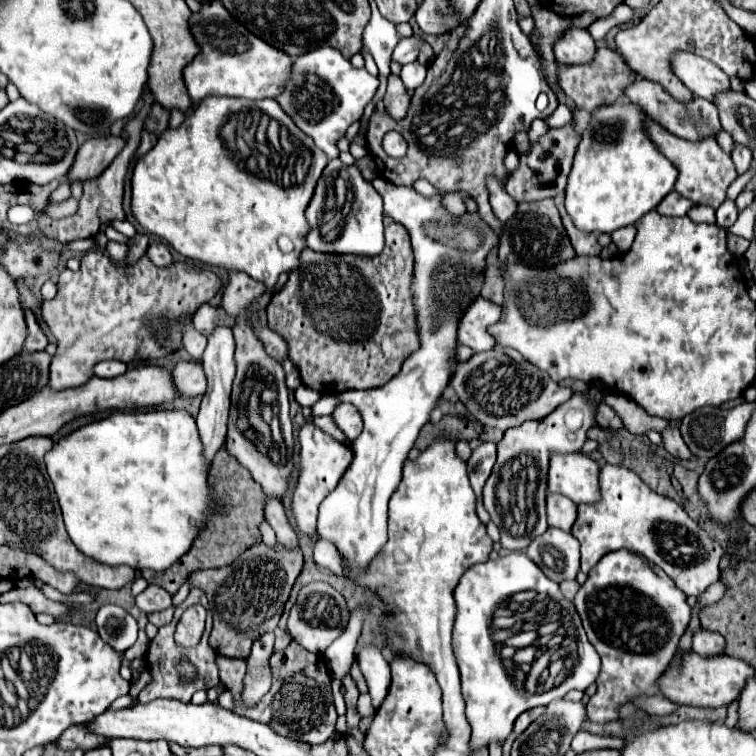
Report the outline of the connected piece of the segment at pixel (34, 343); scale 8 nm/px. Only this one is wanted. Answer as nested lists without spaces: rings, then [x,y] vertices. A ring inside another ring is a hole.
[[[26,309],[26,323],[28,323],[28,337],[24,343],[26,351],[42,351],[48,345],[48,339],[44,335],[44,331],[40,329],[34,313],[30,309]]]

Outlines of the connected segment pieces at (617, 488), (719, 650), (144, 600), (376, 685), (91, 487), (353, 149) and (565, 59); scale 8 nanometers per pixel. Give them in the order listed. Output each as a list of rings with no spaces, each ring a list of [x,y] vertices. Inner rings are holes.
[[[602,465],[600,469],[600,493],[602,499],[594,505],[578,505],[578,519],[572,527],[572,535],[580,541],[580,551],[582,551],[582,571],[588,573],[606,553],[618,551],[618,549],[628,549],[634,553],[644,555],[652,563],[656,563],[664,573],[680,587],[686,595],[700,595],[706,591],[708,585],[716,583],[720,577],[720,559],[724,557],[724,547],[710,539],[706,529],[688,517],[688,513],[674,503],[672,499],[658,495],[652,491],[634,471],[618,465]]]
[[[696,631],[692,637],[692,649],[700,657],[718,657],[724,655],[724,637],[712,631]]]
[[[148,585],[138,597],[136,597],[136,605],[140,611],[144,613],[154,613],[154,611],[164,611],[172,605],[172,595],[168,595],[168,591],[164,591],[162,587],[156,585]]]
[[[368,645],[368,647],[362,649],[362,653],[358,655],[358,665],[360,665],[360,669],[362,669],[364,677],[366,677],[368,693],[372,697],[372,705],[374,705],[374,709],[378,709],[380,703],[388,695],[390,665],[382,657],[380,647],[376,647],[376,645]]]
[[[154,409],[154,411],[114,411],[110,417],[102,421],[94,421],[68,437],[62,437],[52,451],[46,455],[46,467],[48,475],[54,483],[54,491],[60,501],[60,509],[64,515],[66,531],[72,539],[72,543],[88,557],[106,563],[106,565],[130,565],[132,569],[154,569],[154,571],[166,571],[170,569],[182,555],[188,553],[194,539],[202,531],[204,523],[208,523],[210,517],[214,517],[222,507],[214,499],[212,487],[208,483],[208,465],[204,459],[204,445],[198,437],[198,429],[194,423],[194,417],[184,409]]]
[[[360,135],[354,137],[354,141],[350,143],[350,153],[354,159],[362,159],[368,155],[368,149],[366,149],[366,139],[362,139]]]
[[[572,29],[556,41],[554,53],[560,65],[584,65],[594,59],[596,43],[586,29]]]

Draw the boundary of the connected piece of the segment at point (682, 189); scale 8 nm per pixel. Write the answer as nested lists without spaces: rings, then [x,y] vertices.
[[[654,121],[646,123],[646,131],[648,131],[650,139],[658,143],[658,149],[678,169],[678,181],[676,181],[674,189],[682,197],[692,199],[692,203],[706,203],[706,205],[712,205],[714,209],[718,209],[724,203],[724,199],[726,199],[728,185],[738,175],[736,175],[736,169],[734,169],[734,163],[732,163],[730,155],[720,149],[716,139],[706,139],[706,141],[700,141],[700,143],[692,143],[692,141],[686,141],[686,139],[680,139],[680,137],[668,133],[664,127],[660,127]]]

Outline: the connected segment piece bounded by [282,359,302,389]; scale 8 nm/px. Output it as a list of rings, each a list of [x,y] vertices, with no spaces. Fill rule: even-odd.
[[[286,359],[286,361],[282,361],[282,367],[284,367],[284,371],[286,371],[286,385],[290,387],[290,389],[296,389],[296,387],[300,387],[300,375],[298,375],[298,369],[294,367],[294,363],[290,361],[290,359]]]

